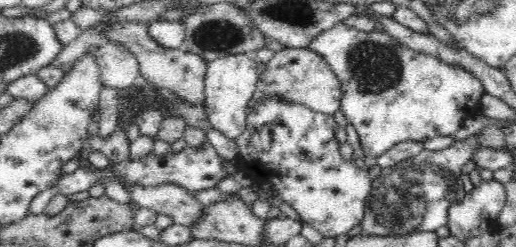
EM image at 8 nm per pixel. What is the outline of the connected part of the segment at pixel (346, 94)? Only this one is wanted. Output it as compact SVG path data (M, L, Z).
M342 23L340 28L335 30L326 30L324 34L318 35L310 44L307 46L310 50L317 52L322 58L328 63L331 71L338 77L342 85L342 98L340 110L343 112L348 123L352 124L356 128L356 132L360 137L361 148L366 157L382 156L387 150L390 150L395 144L403 143L406 141L424 142L434 138L436 136L452 136L458 130L465 119L472 118L479 114L479 104L482 95L485 93L483 82L472 75L472 73L466 71L462 65L458 64L446 64L444 61L438 59L434 55L424 55L422 52L415 51L414 48L408 48L405 44L398 43L389 34L384 34L380 31L364 32L357 28L350 28L346 26L346 23Z

